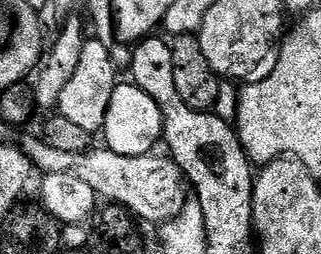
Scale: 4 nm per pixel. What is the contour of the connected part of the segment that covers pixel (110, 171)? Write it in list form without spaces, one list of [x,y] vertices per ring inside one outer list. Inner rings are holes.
[[[40,138],[29,142],[28,148],[26,147],[26,155],[37,173],[44,176],[74,174],[74,178],[78,178],[81,182],[87,182],[90,190],[94,190],[101,201],[120,204],[127,208],[137,221],[149,220],[150,223],[156,224],[155,226],[164,226],[169,220],[176,219],[185,211],[184,188],[186,189],[186,181],[184,173],[181,172],[171,155],[127,156],[126,154],[114,154],[107,146],[96,146],[82,154],[69,154],[66,150],[54,150],[54,146],[46,146],[43,139]]]

